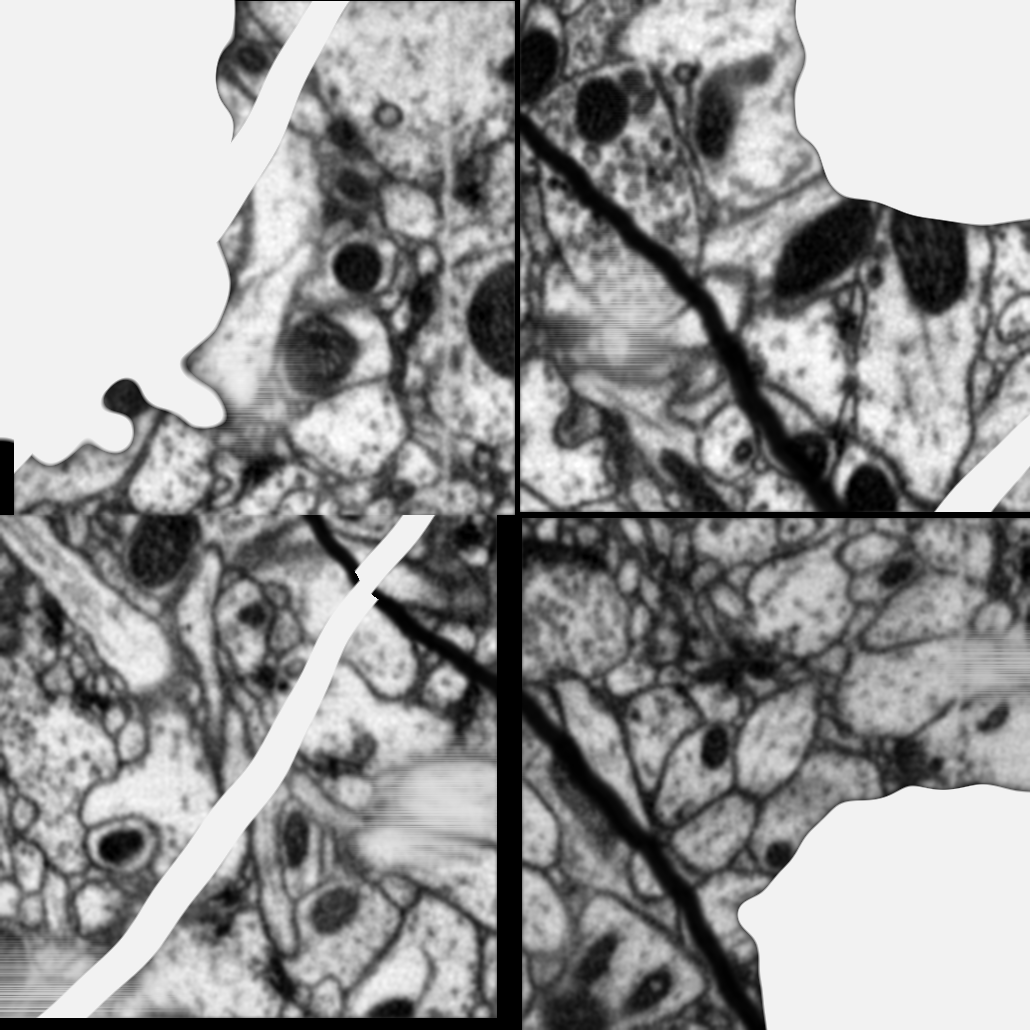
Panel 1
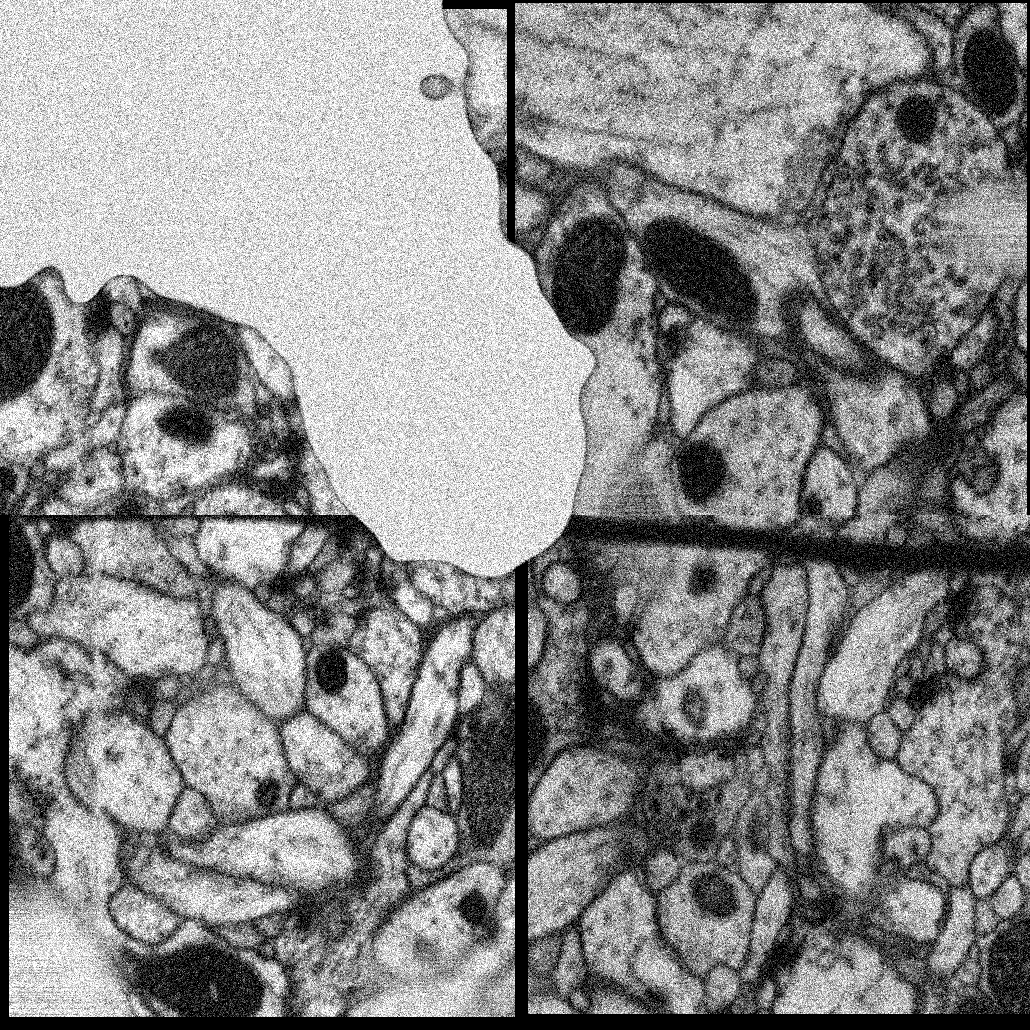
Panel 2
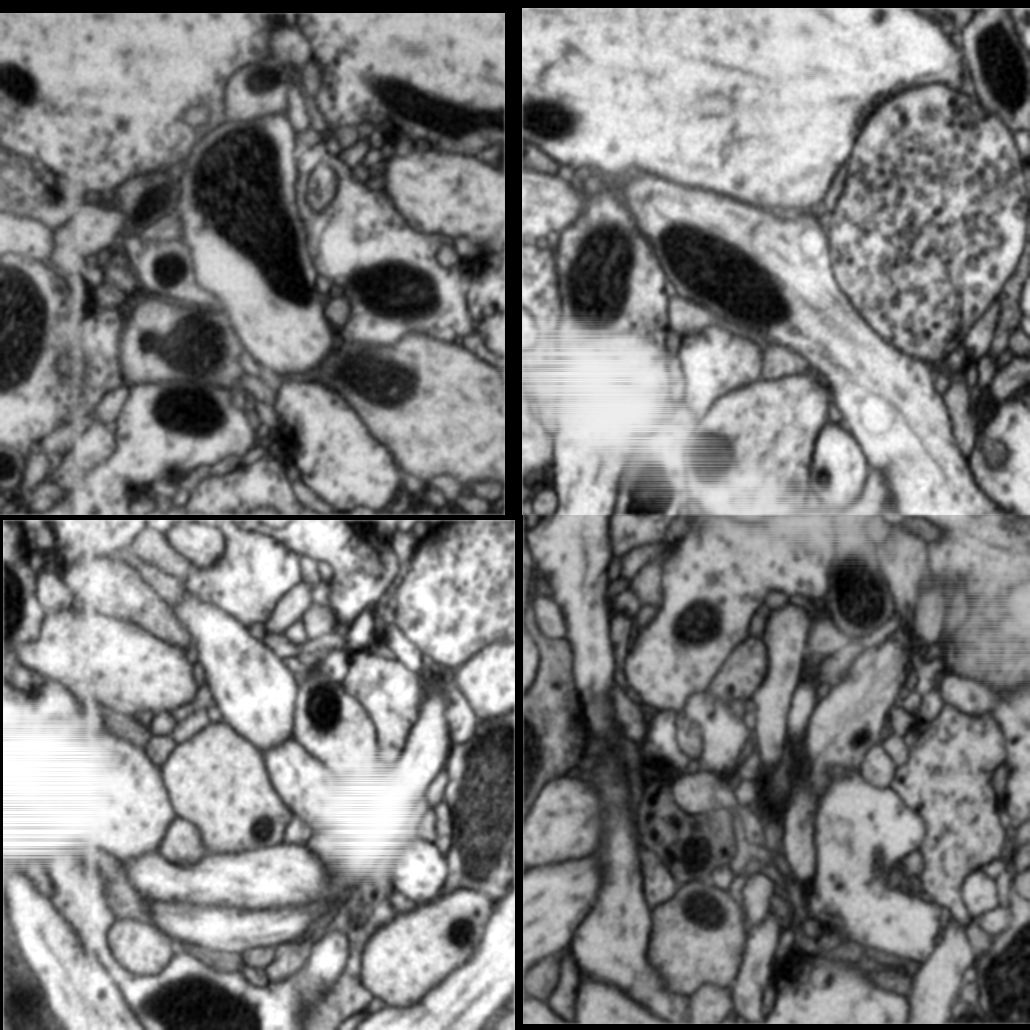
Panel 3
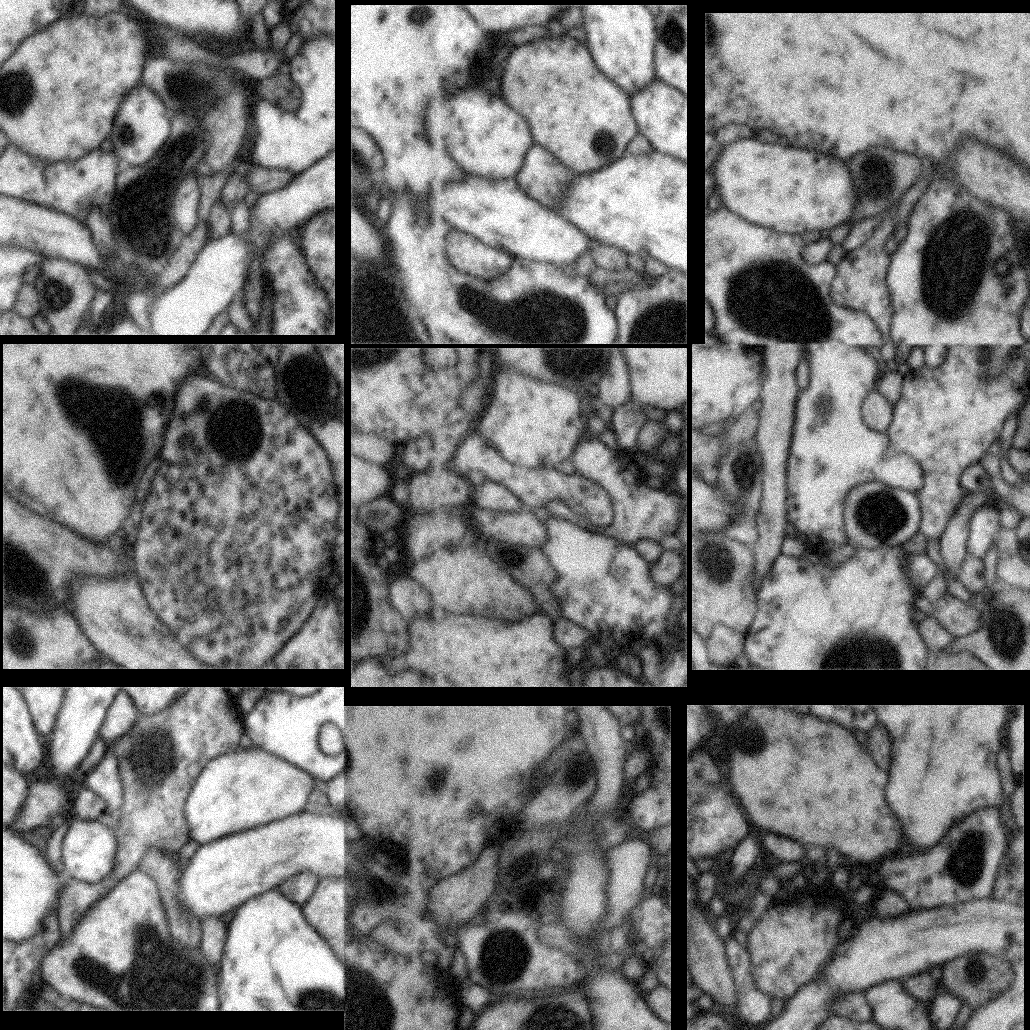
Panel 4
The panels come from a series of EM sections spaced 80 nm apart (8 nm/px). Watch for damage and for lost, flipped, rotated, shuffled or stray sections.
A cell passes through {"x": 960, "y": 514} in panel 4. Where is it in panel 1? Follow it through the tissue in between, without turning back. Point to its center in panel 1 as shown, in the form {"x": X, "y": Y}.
{"x": 55, "y": 893}

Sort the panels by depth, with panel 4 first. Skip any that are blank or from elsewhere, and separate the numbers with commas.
4, 1, 2, 3

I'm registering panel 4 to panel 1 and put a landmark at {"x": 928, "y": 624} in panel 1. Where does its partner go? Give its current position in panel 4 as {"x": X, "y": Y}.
{"x": 469, "y": 601}

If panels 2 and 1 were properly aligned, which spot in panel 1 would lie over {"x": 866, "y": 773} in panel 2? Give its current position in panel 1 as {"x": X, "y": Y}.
{"x": 152, "y": 774}

